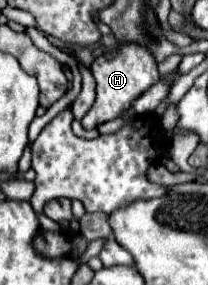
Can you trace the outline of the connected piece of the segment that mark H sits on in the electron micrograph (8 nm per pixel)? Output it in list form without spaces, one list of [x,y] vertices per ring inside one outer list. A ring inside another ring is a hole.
[[[122,44],[120,48],[98,56],[92,62],[90,70],[96,78],[96,100],[92,108],[86,112],[86,116],[82,118],[82,126],[86,130],[92,130],[98,124],[104,124],[108,120],[122,116],[126,110],[132,108],[132,102],[140,94],[144,94],[150,86],[158,82],[158,68],[156,68],[154,56],[146,48],[140,48],[138,44]]]

